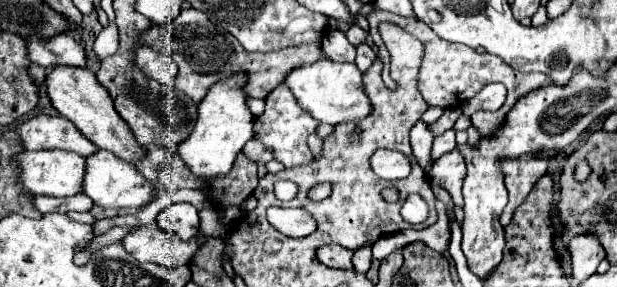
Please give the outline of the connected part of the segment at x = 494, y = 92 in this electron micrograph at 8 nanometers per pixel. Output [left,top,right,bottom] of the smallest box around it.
[460,84,506,116]

